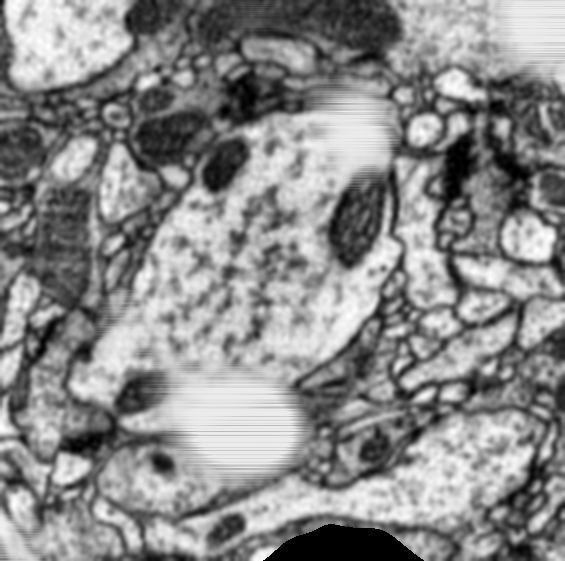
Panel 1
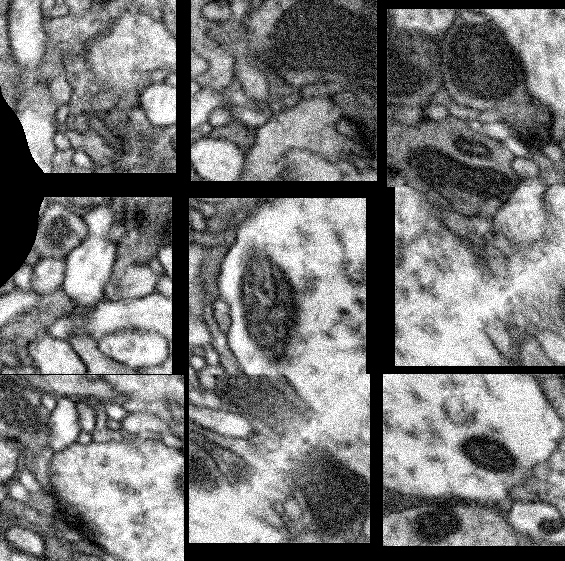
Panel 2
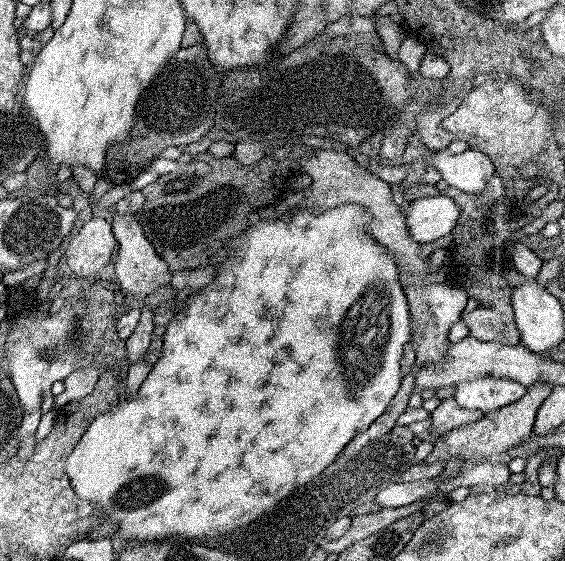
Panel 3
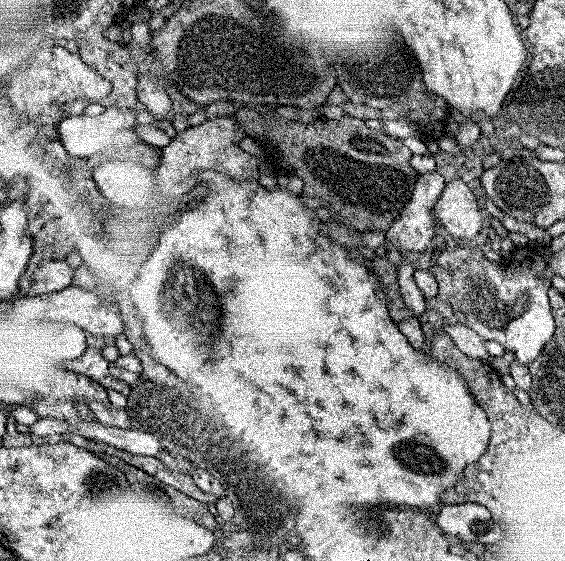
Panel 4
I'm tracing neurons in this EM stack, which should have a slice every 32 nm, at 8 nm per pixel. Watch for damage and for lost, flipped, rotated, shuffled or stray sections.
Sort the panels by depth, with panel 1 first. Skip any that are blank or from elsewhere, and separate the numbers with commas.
1, 3, 2, 4

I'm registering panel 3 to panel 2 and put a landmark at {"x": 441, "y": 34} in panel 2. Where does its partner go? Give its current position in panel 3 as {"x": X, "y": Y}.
{"x": 218, "y": 70}

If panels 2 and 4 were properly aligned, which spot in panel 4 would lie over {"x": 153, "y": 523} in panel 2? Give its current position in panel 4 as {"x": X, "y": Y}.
{"x": 66, "y": 526}

